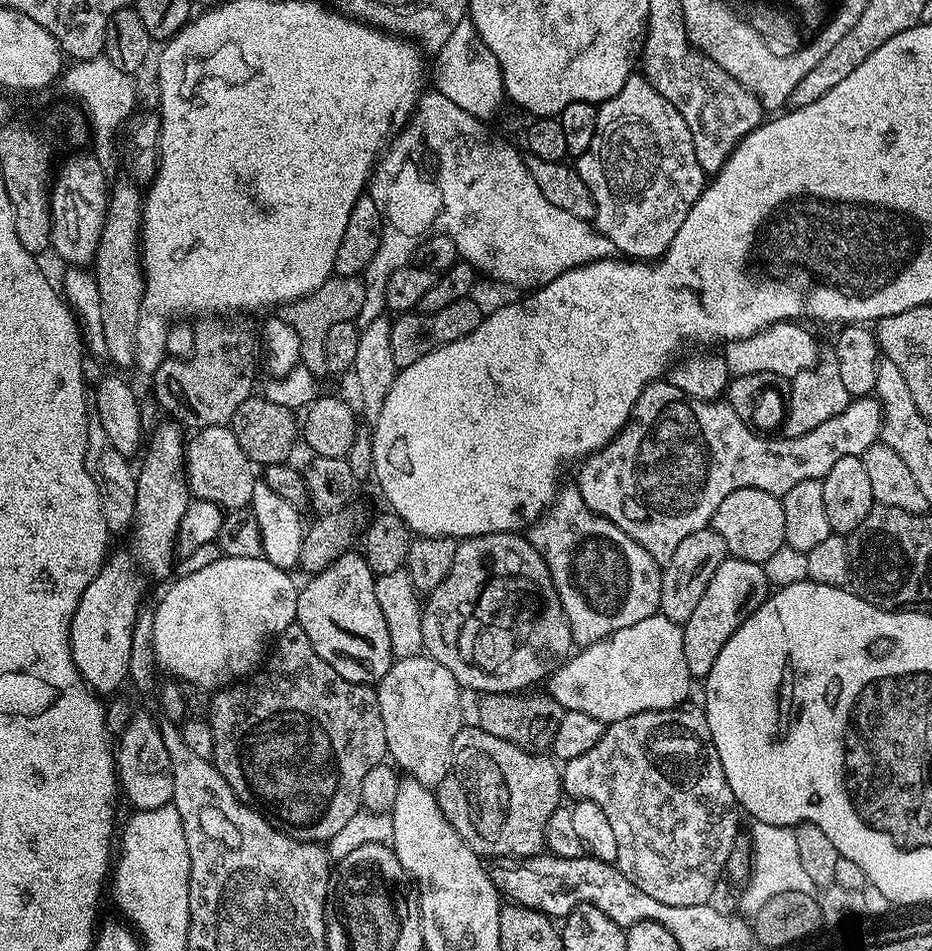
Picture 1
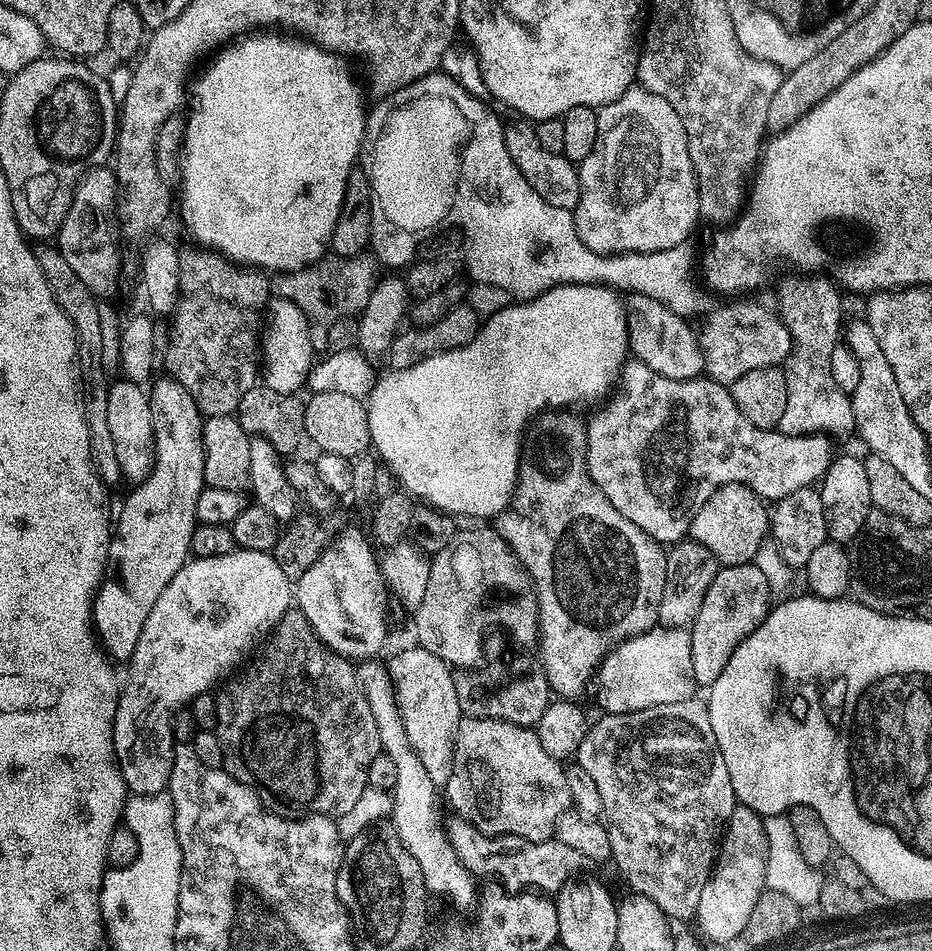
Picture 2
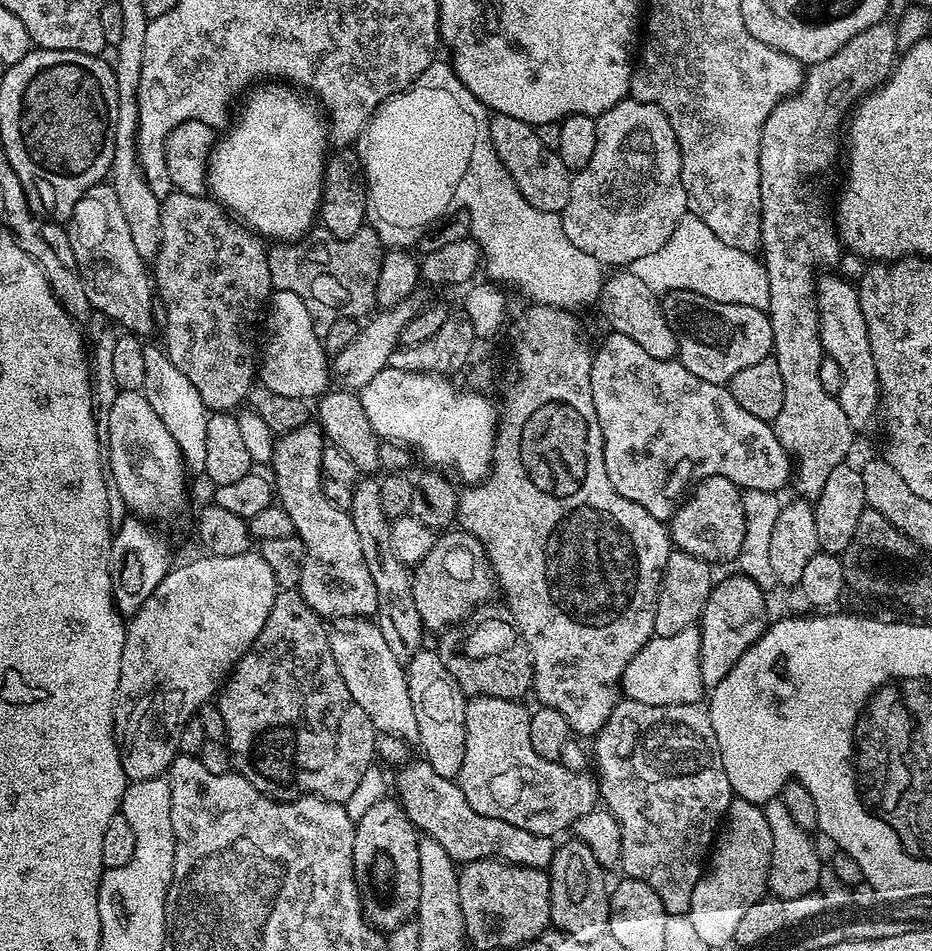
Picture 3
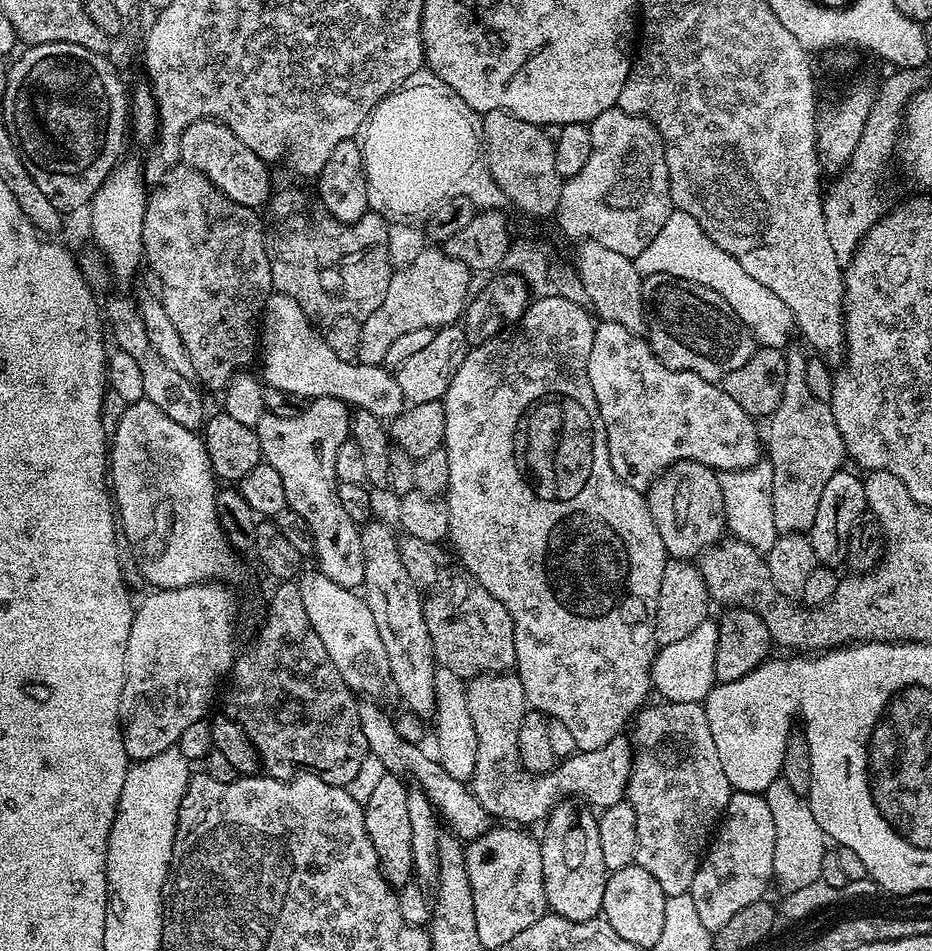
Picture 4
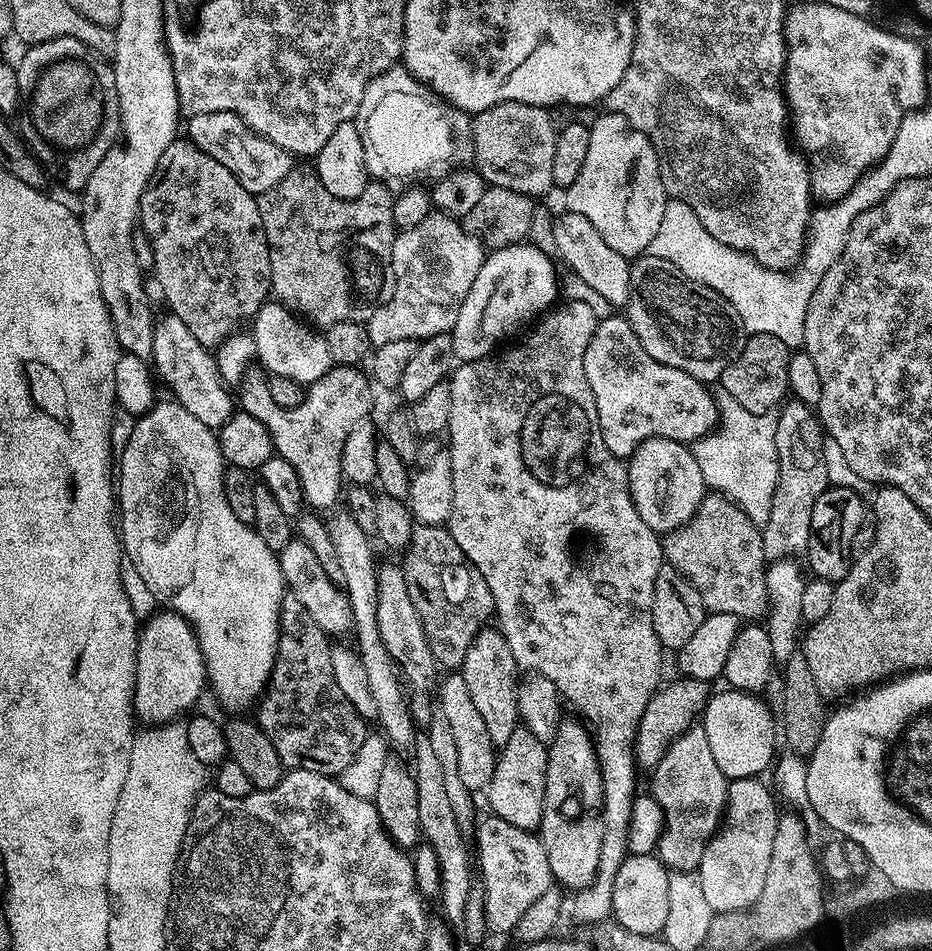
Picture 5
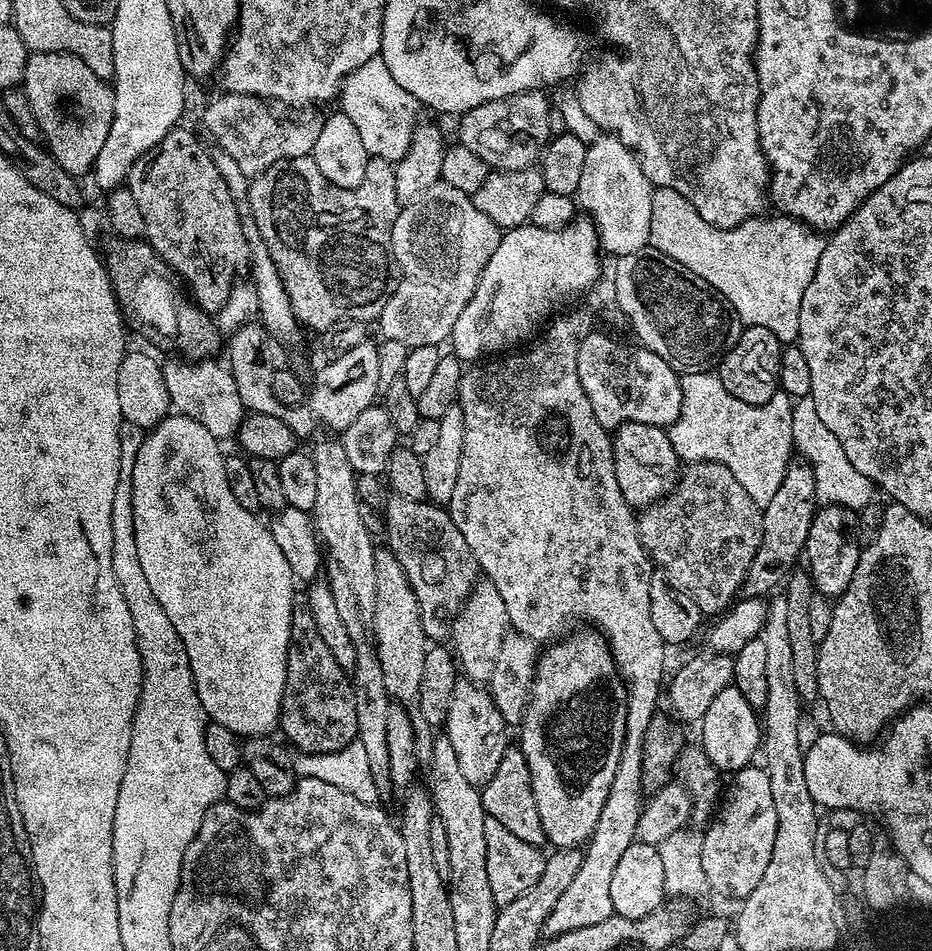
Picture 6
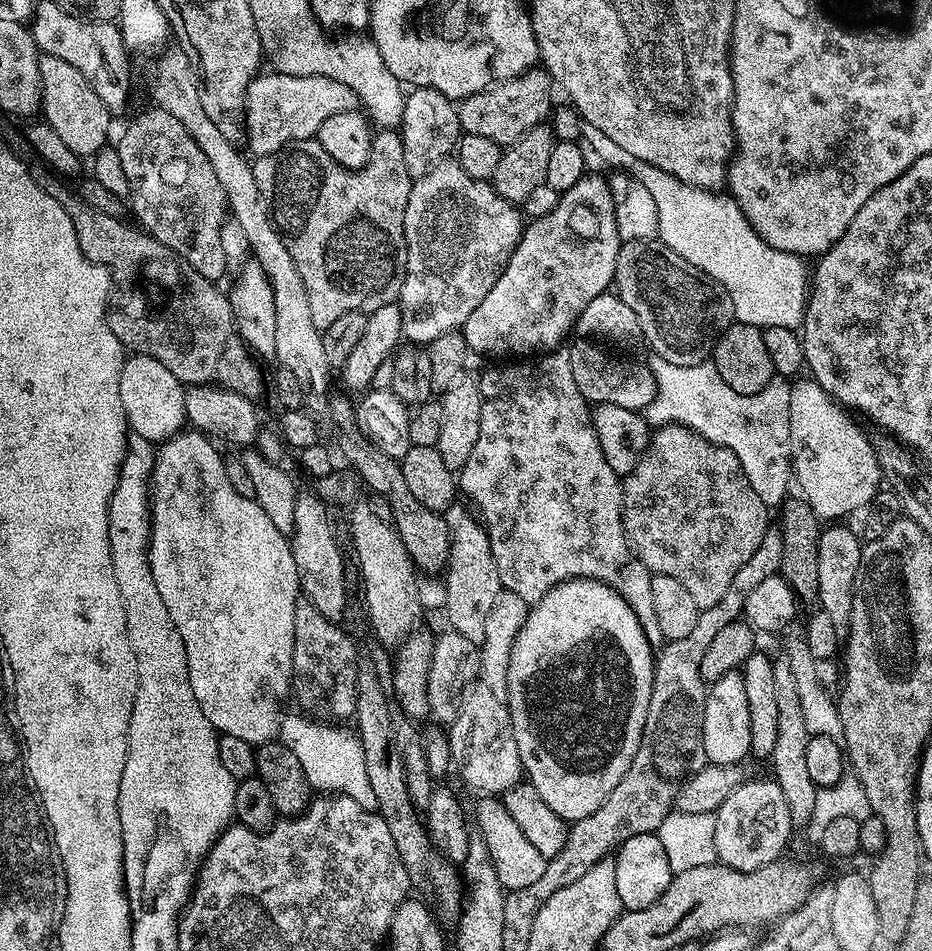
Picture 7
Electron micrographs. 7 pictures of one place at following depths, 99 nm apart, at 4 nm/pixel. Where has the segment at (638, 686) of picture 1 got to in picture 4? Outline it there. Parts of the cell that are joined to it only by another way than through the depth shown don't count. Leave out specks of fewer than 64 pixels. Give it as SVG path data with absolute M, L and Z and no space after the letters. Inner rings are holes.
M709 618L698 622L695 630L690 630L686 638L663 645L657 651L656 661L652 664L652 687L668 702L701 703L708 699L709 692L717 683L714 658L718 654L719 623Z

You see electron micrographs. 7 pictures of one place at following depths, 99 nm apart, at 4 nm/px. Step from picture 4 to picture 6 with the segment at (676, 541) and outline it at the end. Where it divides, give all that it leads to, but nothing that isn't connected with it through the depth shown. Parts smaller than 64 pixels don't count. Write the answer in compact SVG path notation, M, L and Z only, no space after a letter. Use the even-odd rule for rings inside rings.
M630 422L615 429L612 436L614 474L618 478L618 490L633 510L643 510L657 500L663 500L676 486L682 471L682 461L670 442L667 431L653 424Z

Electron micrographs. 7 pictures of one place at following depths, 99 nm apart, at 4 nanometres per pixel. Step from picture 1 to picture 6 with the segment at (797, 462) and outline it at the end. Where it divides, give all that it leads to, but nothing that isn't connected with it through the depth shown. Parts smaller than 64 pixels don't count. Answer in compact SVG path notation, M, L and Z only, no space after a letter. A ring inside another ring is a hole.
M594 330L586 338L582 338L582 346L578 346L578 379L582 382L582 390L586 390L586 398L590 398L590 410L594 410L594 418L598 418L603 428L615 430L630 422L642 422L664 428L680 417L682 410L680 376L670 365L662 362L658 354L654 354L639 342L631 343L615 340L600 330Z

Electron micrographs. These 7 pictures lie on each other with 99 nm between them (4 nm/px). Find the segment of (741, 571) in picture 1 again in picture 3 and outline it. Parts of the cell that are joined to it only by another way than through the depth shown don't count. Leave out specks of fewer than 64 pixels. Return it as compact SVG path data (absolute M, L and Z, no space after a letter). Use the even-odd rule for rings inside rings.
M735 574L724 581L713 583L712 593L706 602L704 612L698 621L700 629L700 673L705 689L711 690L734 670L738 658L758 642L768 631L764 592L749 576Z

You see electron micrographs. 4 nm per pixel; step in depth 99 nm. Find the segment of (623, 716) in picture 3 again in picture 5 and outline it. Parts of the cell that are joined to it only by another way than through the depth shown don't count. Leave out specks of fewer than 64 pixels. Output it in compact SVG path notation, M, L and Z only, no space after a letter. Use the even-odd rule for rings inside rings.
M702 726L687 728L675 742L664 751L664 757L656 768L651 769L652 788L650 795L664 811L664 828L660 831L660 840L656 844L664 867L675 872L693 872L699 869L702 854L708 841L716 835L720 821L724 815L724 806L728 802L728 779L718 770L718 762L714 762L714 753L710 750L710 741L706 738L706 730Z

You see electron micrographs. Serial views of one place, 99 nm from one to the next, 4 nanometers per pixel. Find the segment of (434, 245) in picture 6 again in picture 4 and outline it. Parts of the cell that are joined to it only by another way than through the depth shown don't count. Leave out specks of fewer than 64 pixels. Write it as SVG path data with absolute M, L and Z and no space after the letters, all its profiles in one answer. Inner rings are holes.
M425 246L414 262L393 271L390 290L386 290L381 306L362 320L362 342L358 342L356 360L361 364L383 365L386 350L401 334L457 323L469 303L472 280L472 271L458 258L449 256L443 247Z

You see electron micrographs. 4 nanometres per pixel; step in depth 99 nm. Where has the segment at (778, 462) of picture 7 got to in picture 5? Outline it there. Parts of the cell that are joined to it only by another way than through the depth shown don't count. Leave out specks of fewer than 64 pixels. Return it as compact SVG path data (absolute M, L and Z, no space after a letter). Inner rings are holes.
M723 390L717 391L715 398L718 427L702 439L695 441L691 445L692 453L695 454L698 466L702 469L705 485L719 495L728 497L744 511L746 518L750 518L750 522L763 526L770 518L770 506L778 482L778 446L774 446L777 413L770 411L766 414L750 414L746 406L738 406L738 402L734 402L734 398L730 398L730 394Z

